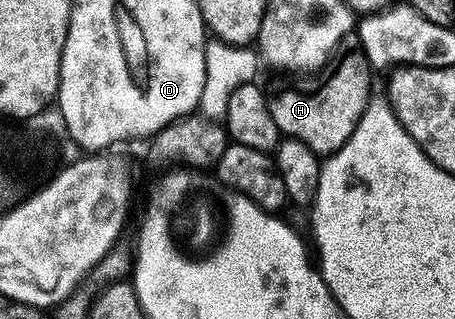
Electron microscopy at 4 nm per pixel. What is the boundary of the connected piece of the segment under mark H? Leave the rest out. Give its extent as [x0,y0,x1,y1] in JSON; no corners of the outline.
[267,51,372,158]

